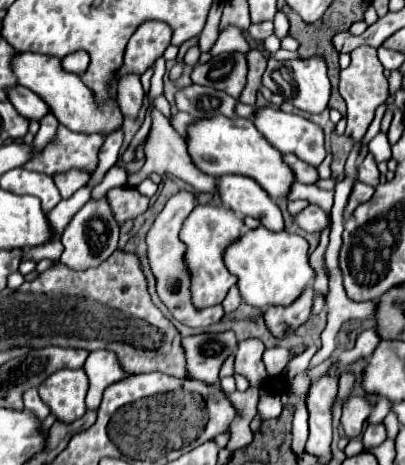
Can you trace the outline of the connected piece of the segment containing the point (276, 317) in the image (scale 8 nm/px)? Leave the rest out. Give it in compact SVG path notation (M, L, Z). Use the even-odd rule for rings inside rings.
M308 286L290 306L270 306L264 312L266 326L278 338L292 334L298 326L302 326L308 320L312 312L312 302L314 302L314 288Z

